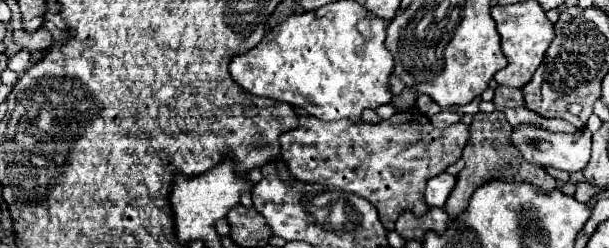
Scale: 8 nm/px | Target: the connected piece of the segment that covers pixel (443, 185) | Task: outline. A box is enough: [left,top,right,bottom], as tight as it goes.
[425,173,457,207]

